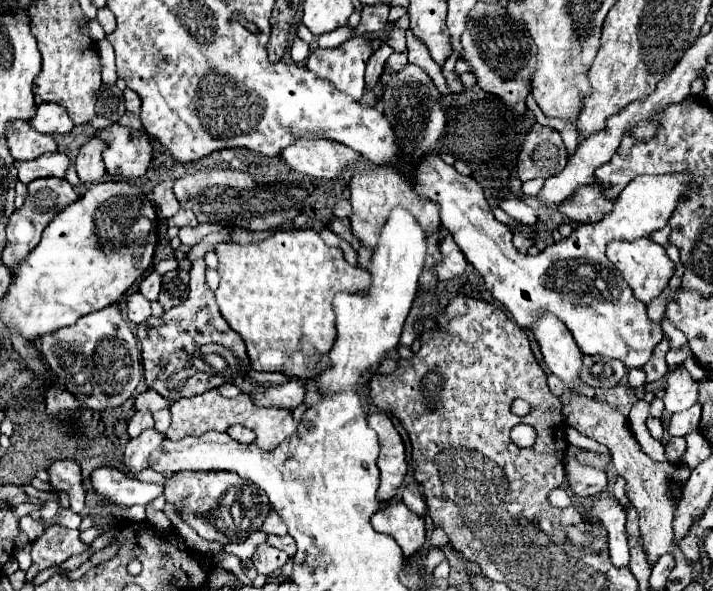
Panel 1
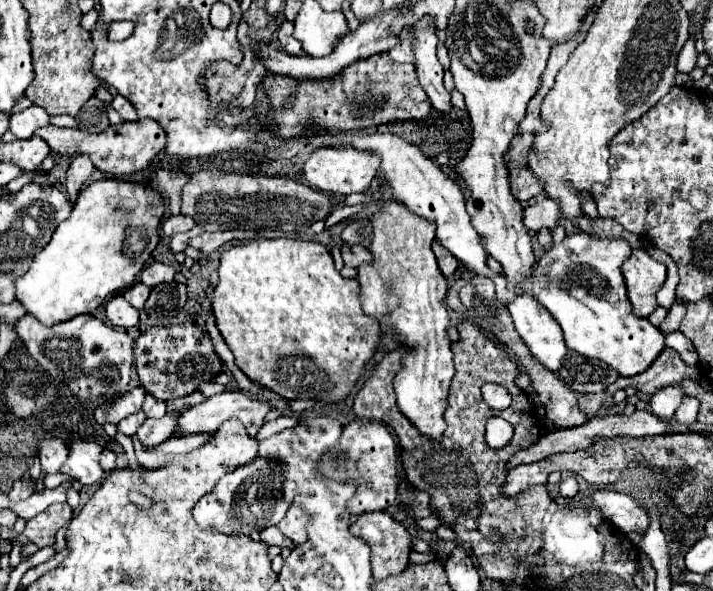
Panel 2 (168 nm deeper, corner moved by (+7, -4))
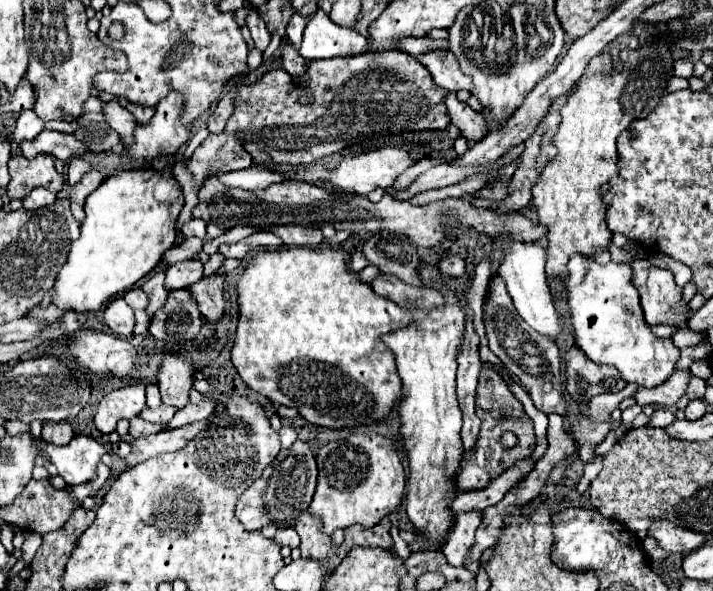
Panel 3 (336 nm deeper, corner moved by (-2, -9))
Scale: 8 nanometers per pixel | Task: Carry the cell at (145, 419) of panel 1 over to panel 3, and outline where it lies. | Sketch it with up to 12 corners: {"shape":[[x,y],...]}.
{"shape":[[139,416],[129,420],[133,438],[157,434],[163,426],[145,422]]}

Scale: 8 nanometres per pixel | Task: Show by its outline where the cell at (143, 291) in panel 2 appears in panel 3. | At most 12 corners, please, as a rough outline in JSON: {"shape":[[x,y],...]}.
{"shape":[[133,286],[125,296],[125,302],[133,310],[147,308],[147,294]]}

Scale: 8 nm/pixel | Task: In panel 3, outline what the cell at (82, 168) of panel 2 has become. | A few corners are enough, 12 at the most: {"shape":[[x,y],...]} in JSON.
{"shape":[[97,170],[87,172],[71,186],[71,212],[85,220],[85,198],[105,180]]}

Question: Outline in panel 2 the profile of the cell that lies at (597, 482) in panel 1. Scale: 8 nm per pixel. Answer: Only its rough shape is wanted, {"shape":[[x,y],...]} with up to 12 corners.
{"shape":[[590,491],[592,505],[622,533],[648,529],[648,513],[630,495]]}

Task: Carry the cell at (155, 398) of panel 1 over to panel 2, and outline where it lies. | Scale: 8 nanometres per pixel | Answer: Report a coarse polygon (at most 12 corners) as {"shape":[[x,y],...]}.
{"shape":[[142,387],[124,393],[110,407],[94,411],[100,425],[118,423],[142,411]]}

